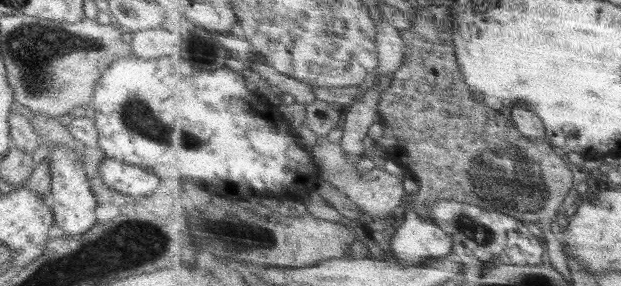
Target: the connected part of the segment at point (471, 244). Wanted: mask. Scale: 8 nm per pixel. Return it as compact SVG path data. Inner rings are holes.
M440 202L432 204L432 220L454 237L454 255L460 254L464 264L472 266L472 256L487 266L541 265L546 248L539 236L523 220L498 210L488 210L476 204Z

